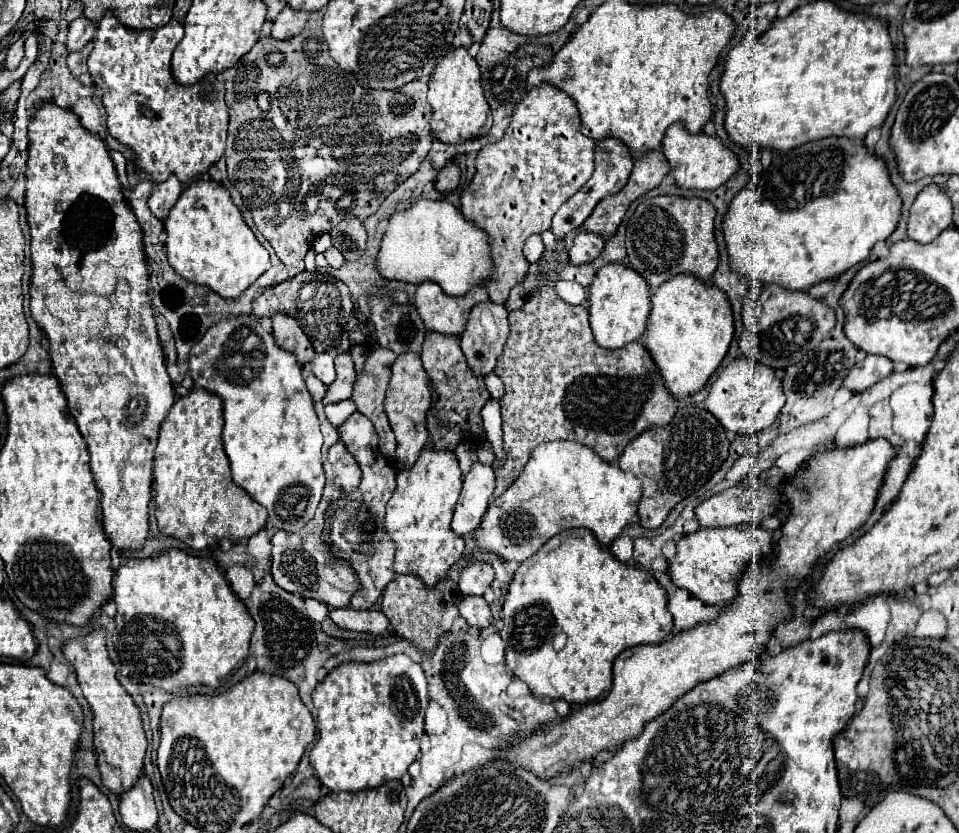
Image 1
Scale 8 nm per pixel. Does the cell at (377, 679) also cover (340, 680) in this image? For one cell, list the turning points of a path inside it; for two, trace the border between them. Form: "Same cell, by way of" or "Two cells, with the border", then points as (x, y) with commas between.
Same cell, by way of (374, 669), (342, 675)

